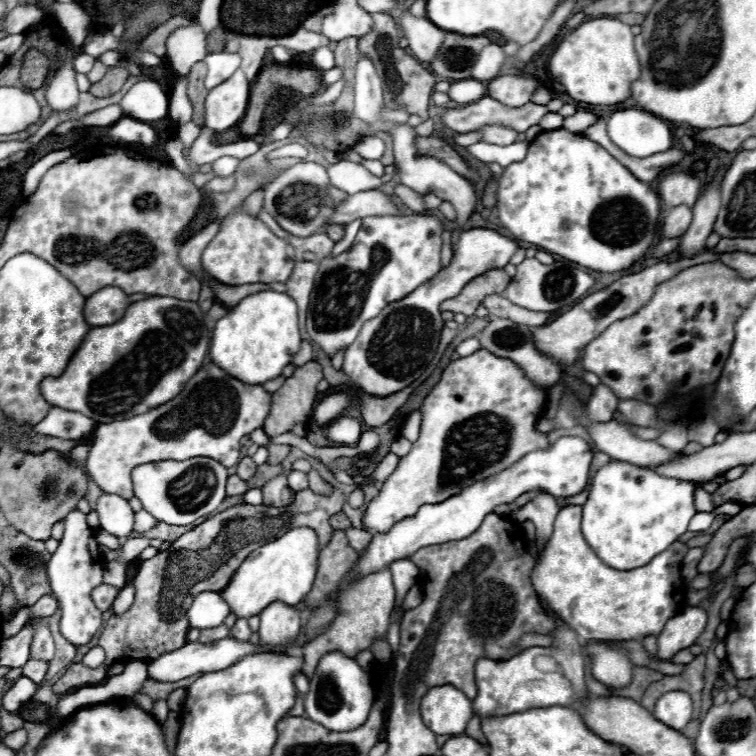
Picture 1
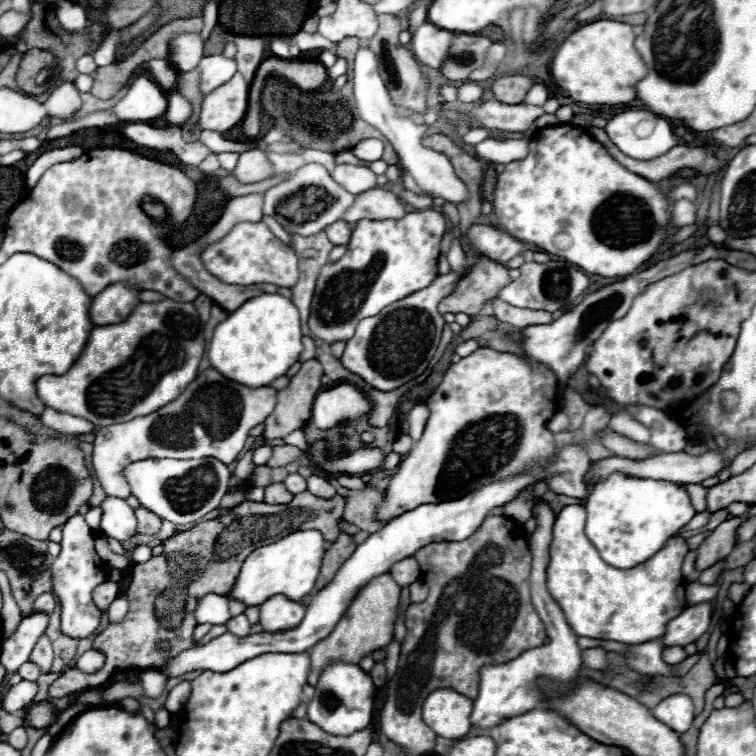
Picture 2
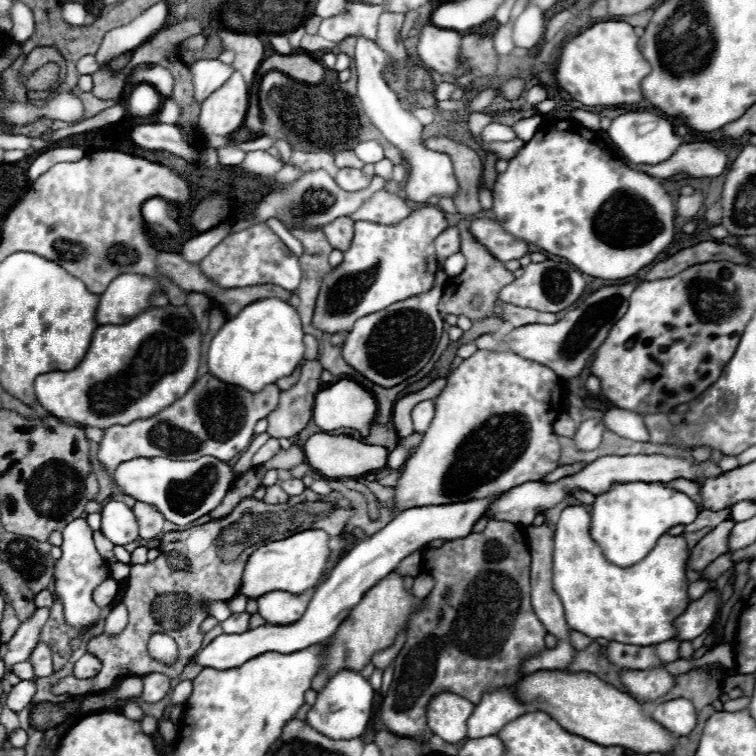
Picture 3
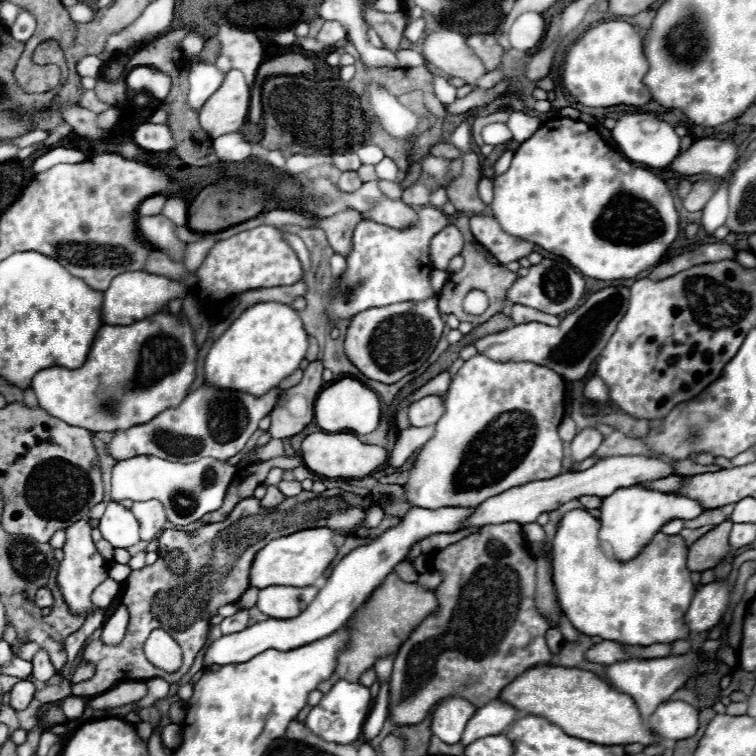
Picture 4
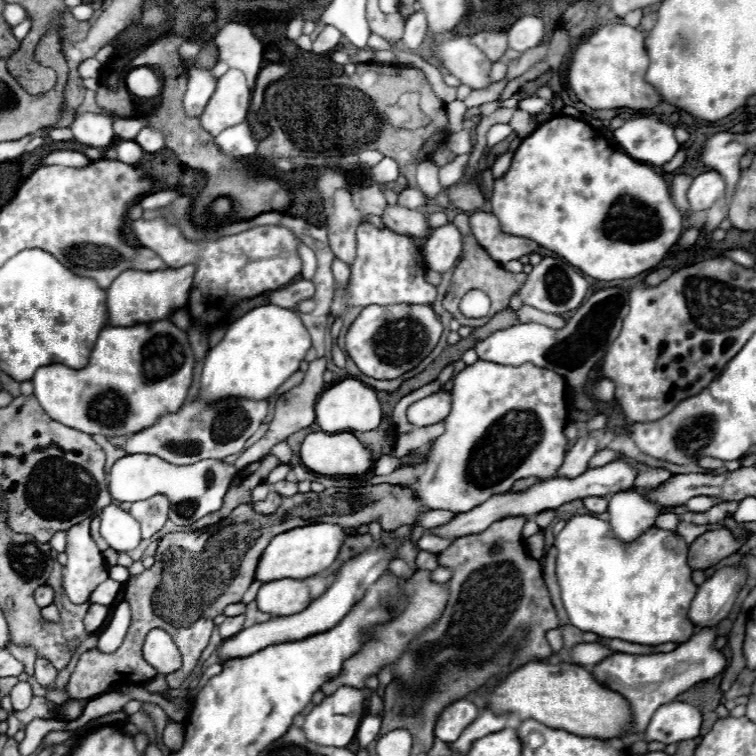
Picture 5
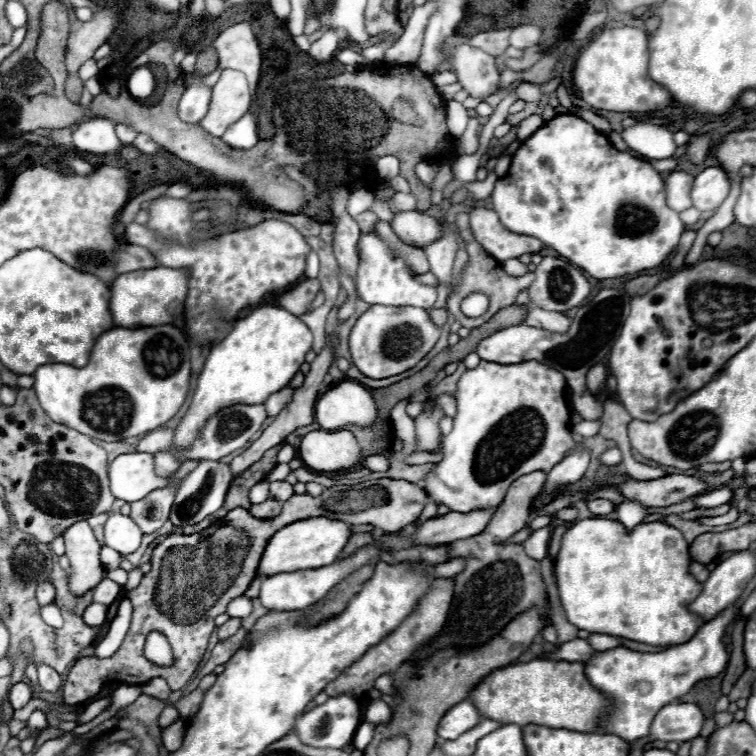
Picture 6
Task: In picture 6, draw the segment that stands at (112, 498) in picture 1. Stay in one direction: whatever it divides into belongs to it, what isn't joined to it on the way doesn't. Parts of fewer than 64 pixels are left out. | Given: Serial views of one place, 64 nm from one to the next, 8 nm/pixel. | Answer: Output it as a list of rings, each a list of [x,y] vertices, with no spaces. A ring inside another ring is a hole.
[[[110,512],[104,524],[104,540],[108,548],[114,548],[122,556],[126,556],[138,550],[142,540],[142,530],[136,526],[136,522],[132,522],[130,516],[124,516],[120,512]]]

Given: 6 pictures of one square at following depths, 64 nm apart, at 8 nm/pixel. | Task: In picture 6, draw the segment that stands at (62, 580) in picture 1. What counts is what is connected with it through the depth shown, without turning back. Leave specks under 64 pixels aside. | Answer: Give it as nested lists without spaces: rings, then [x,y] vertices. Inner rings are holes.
[[[86,520],[68,526],[62,536],[66,556],[70,560],[68,588],[74,596],[84,596],[90,588],[106,578],[100,562],[100,544]]]

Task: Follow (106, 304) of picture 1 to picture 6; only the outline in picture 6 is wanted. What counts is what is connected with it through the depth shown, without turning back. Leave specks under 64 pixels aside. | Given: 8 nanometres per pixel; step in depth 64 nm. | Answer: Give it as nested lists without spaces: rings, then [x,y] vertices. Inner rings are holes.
[[[152,268],[152,270],[136,270],[132,274],[120,274],[112,282],[110,296],[110,312],[116,326],[122,328],[140,328],[140,326],[156,326],[156,324],[172,324],[184,310],[184,300],[188,294],[190,268]]]

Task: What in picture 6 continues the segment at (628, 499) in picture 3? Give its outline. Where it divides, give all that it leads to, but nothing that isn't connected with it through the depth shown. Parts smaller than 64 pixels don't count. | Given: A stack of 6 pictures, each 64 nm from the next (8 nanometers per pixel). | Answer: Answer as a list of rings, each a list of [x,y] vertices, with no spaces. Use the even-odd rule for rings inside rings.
[[[728,488],[714,490],[714,492],[708,492],[708,494],[702,494],[702,496],[694,498],[696,508],[716,508],[716,506],[722,506],[730,500],[732,500],[732,492]],[[622,500],[620,504],[616,504],[614,510],[616,522],[620,522],[626,530],[634,530],[638,524],[644,524],[644,516],[648,516],[648,508],[642,506],[636,500]]]

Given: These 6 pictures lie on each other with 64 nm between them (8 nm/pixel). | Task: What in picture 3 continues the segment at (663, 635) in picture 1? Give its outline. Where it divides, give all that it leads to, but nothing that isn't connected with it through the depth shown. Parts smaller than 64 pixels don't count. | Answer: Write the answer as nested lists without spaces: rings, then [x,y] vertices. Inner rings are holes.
[[[716,590],[704,594],[696,602],[690,602],[690,606],[684,610],[684,614],[680,614],[680,618],[676,618],[676,622],[674,622],[674,626],[678,630],[674,640],[690,642],[690,640],[698,638],[714,622],[718,608],[720,608],[720,594]]]

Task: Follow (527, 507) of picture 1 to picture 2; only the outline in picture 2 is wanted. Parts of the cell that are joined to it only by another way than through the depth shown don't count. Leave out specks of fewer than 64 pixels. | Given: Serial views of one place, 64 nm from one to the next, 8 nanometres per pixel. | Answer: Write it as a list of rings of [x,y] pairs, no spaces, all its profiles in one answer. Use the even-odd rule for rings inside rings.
[[[540,502],[532,506],[532,518],[536,518],[536,530],[532,538],[528,540],[528,548],[532,552],[532,574],[530,574],[530,588],[532,588],[532,604],[542,618],[550,642],[532,650],[526,650],[518,658],[498,664],[498,666],[482,666],[480,668],[480,692],[478,698],[474,700],[474,708],[470,714],[470,722],[480,726],[482,730],[488,730],[490,726],[496,726],[504,718],[520,716],[528,710],[534,710],[538,704],[546,702],[546,696],[538,690],[536,680],[548,678],[554,682],[562,684],[572,684],[580,678],[580,666],[582,666],[582,650],[578,646],[578,636],[574,630],[568,626],[562,610],[558,604],[552,600],[552,596],[546,592],[544,582],[546,582],[546,566],[548,566],[548,550],[552,542],[552,526],[554,526],[554,510],[548,502]]]

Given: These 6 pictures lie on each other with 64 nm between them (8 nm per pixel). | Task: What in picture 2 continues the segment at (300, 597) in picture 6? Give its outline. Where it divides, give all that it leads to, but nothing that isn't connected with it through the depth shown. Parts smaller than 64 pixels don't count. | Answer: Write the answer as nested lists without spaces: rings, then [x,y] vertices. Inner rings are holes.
[[[272,596],[260,606],[260,624],[264,632],[284,632],[296,628],[304,618],[304,602],[292,602],[284,596]]]

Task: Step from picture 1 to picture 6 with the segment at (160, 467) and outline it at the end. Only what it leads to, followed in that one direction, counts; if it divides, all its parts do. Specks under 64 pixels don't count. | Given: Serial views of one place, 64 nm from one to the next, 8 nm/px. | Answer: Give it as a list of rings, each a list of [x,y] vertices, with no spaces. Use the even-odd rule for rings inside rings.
[[[130,452],[118,456],[108,466],[110,492],[114,498],[132,502],[132,482],[146,482],[146,472],[154,472],[154,456],[144,452]],[[202,460],[184,480],[182,486],[176,490],[176,504],[172,506],[170,512],[170,522],[174,526],[188,526],[188,524],[198,524],[200,520],[204,520],[206,516],[214,514],[216,510],[222,508],[226,492],[230,488],[232,482],[232,472],[228,464],[222,462],[214,462],[214,460]]]

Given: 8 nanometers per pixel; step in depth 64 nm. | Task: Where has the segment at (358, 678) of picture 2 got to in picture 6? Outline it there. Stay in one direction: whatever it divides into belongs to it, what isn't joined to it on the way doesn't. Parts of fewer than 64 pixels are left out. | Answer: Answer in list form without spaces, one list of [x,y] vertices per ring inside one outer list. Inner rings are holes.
[[[340,694],[312,708],[296,720],[298,738],[314,748],[344,748],[362,722],[360,702],[354,696]]]

